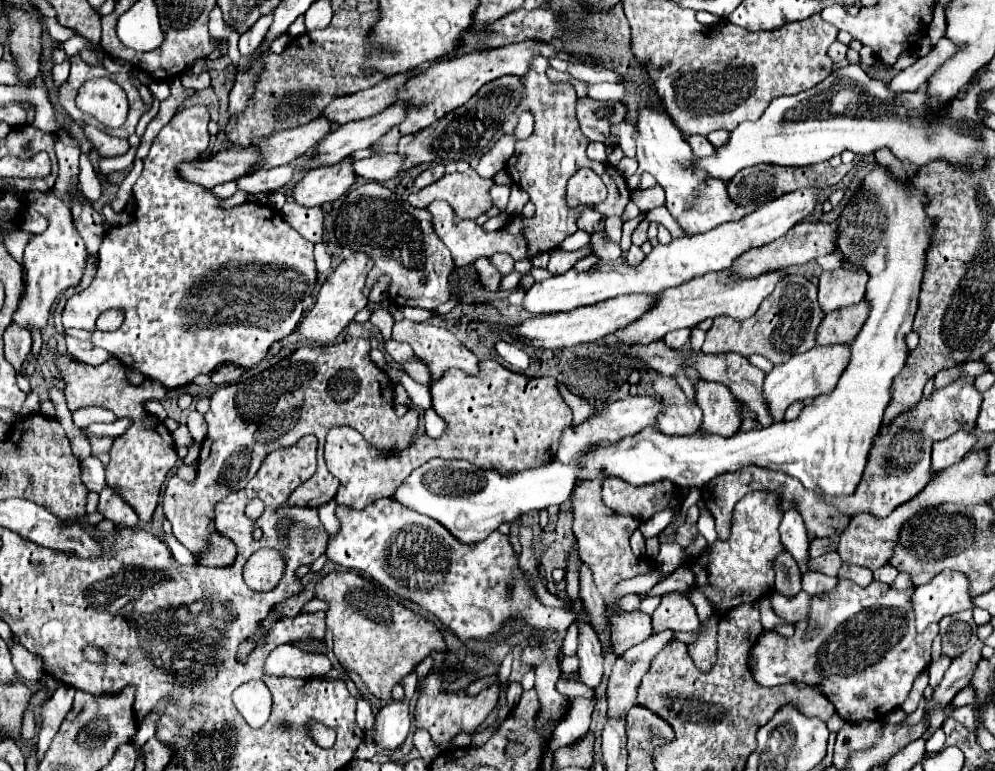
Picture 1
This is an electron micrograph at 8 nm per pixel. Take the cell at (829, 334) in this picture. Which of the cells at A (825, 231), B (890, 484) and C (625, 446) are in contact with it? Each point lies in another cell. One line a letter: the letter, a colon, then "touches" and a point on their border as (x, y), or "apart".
A: apart
B: apart
C: touches (863, 322)

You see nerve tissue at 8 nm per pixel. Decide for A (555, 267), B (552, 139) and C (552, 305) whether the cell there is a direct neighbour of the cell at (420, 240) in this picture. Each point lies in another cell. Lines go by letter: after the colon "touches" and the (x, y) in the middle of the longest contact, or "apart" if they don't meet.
A: apart
B: touches (439, 238)
C: apart

